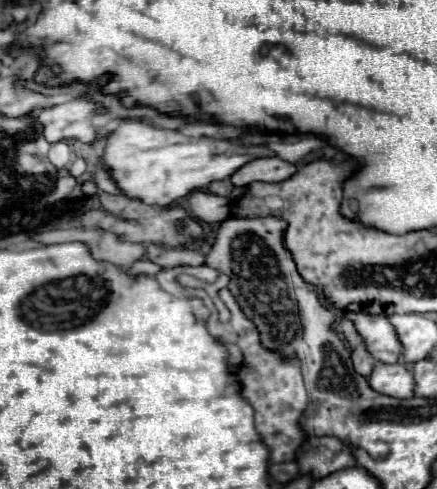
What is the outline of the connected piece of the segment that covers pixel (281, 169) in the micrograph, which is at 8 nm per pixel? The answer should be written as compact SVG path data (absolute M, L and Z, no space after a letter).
M255 158L231 174L233 186L247 186L251 182L283 182L295 174L295 166L279 158Z

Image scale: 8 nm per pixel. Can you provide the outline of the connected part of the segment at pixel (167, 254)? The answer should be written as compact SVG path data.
M149 244L149 246L147 246L145 258L151 260L153 264L161 266L161 268L201 266L201 264L205 262L205 254L203 254L203 252L181 250L181 248L163 248L163 246L155 246L155 244Z

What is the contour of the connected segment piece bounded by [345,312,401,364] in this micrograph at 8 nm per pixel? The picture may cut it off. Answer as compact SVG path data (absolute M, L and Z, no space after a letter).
M345 312L345 316L355 324L359 336L365 342L365 350L385 364L397 362L401 356L401 344L393 326L389 326L387 316L371 316L365 312Z

